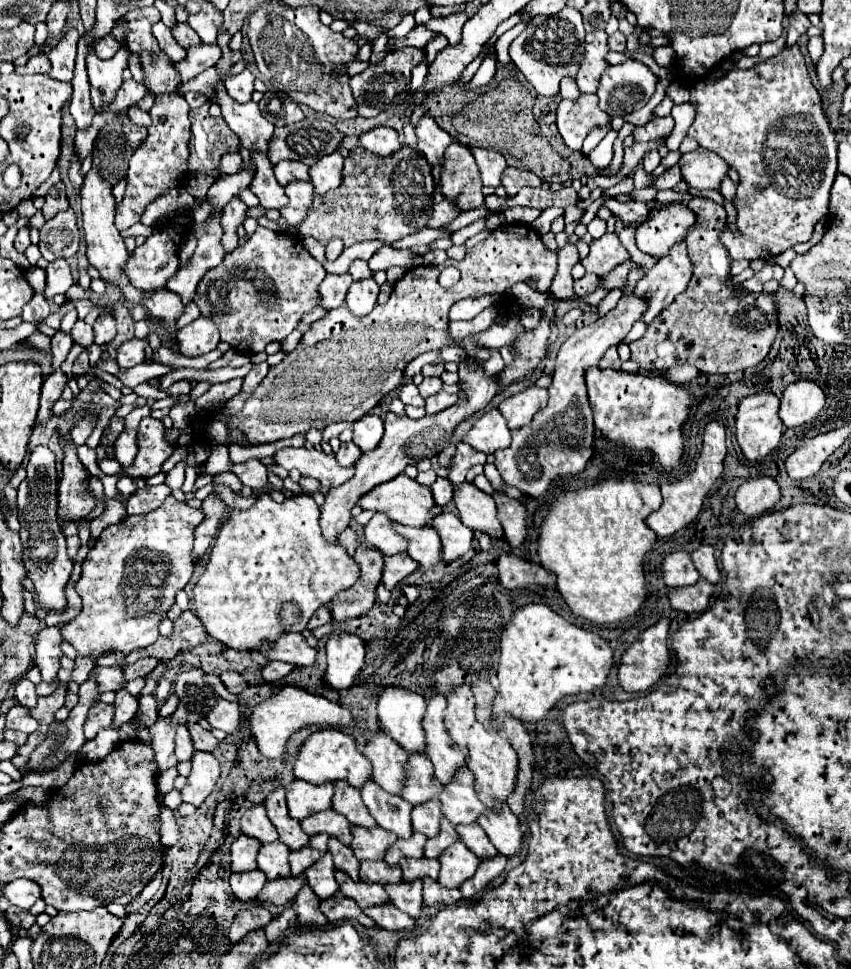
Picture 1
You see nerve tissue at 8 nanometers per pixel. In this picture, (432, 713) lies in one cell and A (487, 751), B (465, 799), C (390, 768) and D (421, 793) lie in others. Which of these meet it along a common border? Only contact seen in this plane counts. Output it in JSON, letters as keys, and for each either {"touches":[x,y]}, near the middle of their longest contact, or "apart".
{"A":{"touches":[448,733]},"B":{"touches":[454,773]},"C":"apart","D":{"touches":[433,768]}}

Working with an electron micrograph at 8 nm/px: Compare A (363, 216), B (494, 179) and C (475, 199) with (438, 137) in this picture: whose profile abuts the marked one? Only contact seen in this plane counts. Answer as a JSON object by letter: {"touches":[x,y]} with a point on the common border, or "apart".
{"A":{"touches":[424,157]},"B":"apart","C":{"touches":[445,153]}}

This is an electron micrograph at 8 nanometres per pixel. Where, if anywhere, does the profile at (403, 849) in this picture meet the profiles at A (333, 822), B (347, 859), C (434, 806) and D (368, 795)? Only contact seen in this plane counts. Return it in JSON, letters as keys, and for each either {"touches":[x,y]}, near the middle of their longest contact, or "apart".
{"A":"apart","B":"apart","C":{"touches":[421,833]},"D":{"touches":[405,838]}}

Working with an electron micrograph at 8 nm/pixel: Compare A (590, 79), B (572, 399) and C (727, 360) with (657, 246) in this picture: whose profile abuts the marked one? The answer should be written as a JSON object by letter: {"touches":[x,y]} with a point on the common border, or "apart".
{"A":"apart","B":"apart","C":{"touches":[694,221]}}

